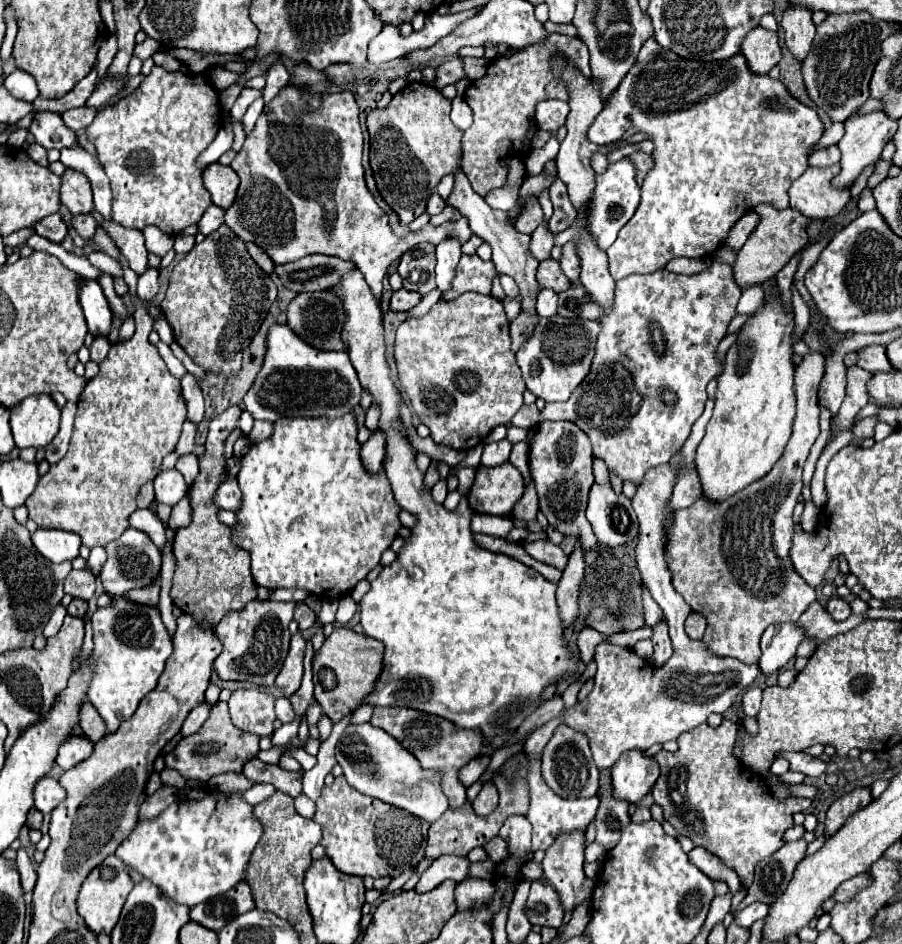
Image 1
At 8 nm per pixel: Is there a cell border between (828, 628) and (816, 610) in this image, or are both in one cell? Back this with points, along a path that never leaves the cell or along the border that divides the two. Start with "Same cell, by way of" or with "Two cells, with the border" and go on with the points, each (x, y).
Same cell, by way of (820, 619)

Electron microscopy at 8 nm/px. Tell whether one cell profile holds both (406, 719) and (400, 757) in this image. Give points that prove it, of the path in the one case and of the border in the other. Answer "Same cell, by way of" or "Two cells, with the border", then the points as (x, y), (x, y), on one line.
Two cells, with the border (369, 723), (376, 728), (385, 730), (390, 736), (396, 738), (406, 750), (409, 750), (416, 756), (424, 768), (438, 771)

